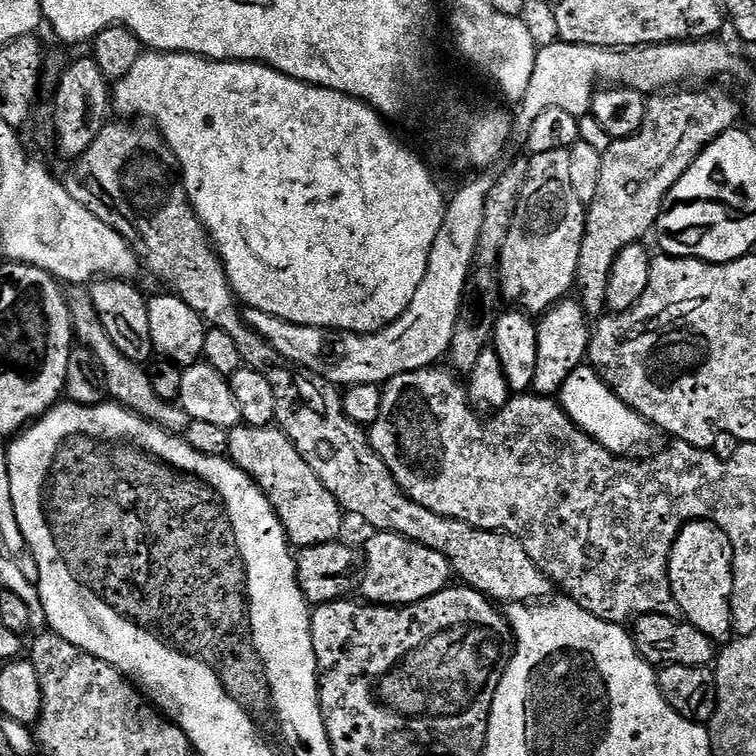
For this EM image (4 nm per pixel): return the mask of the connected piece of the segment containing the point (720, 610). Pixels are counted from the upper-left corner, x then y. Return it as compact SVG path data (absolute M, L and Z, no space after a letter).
M711 520L692 521L682 528L672 543L668 559L668 581L672 596L678 602L683 619L711 638L713 643L725 644L733 637L732 594L733 594L733 543L718 525Z

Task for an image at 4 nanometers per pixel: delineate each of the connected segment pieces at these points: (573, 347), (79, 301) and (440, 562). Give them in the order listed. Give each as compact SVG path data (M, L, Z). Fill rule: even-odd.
M565 298L549 308L539 317L538 330L538 370L534 370L531 391L538 396L555 397L561 386L574 374L576 368L585 363L590 339L590 318L584 313L579 299Z
M72 286L67 289L66 295L75 339L83 347L90 349L98 358L98 362L102 362L102 370L106 370L109 397L123 408L129 408L134 414L146 418L154 426L175 436L184 436L190 423L186 410L181 408L179 403L161 398L150 382L148 368L142 364L135 364L133 360L126 358L126 354L122 354L122 350L118 350L118 346L114 346L110 334L106 334L106 326L102 326L98 318L98 310L94 310L89 289L84 286Z
M373 531L362 548L362 571L358 576L358 592L370 604L413 604L422 602L453 583L452 563L438 550L422 546L402 534Z

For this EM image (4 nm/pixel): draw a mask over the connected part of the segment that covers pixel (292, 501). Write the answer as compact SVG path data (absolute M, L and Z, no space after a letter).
M239 423L235 428L227 429L227 459L237 464L249 478L259 486L262 494L276 511L276 517L282 522L288 536L289 545L297 549L331 544L343 526L345 517L338 501L318 482L318 474L306 466L306 458L298 454L294 442L281 432L279 427L259 428L246 423Z

